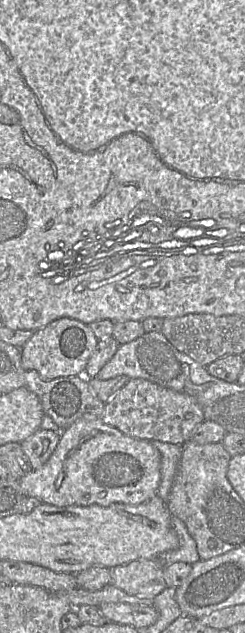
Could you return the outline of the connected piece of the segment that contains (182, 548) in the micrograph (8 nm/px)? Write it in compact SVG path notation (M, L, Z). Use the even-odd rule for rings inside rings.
M172 516L171 526L179 538L178 547L174 550L160 554L153 560L158 561L164 567L175 562L185 562L191 565L198 562L200 558L196 541L189 534L184 522L177 517Z

